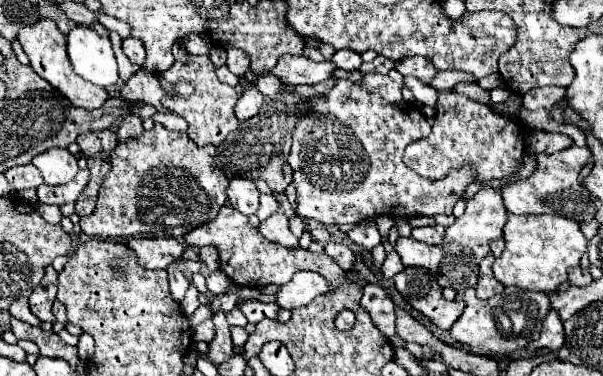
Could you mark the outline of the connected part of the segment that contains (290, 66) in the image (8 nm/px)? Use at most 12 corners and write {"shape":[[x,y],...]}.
{"shape":[[305,56],[283,58],[275,76],[285,84],[327,82],[337,66]]}

